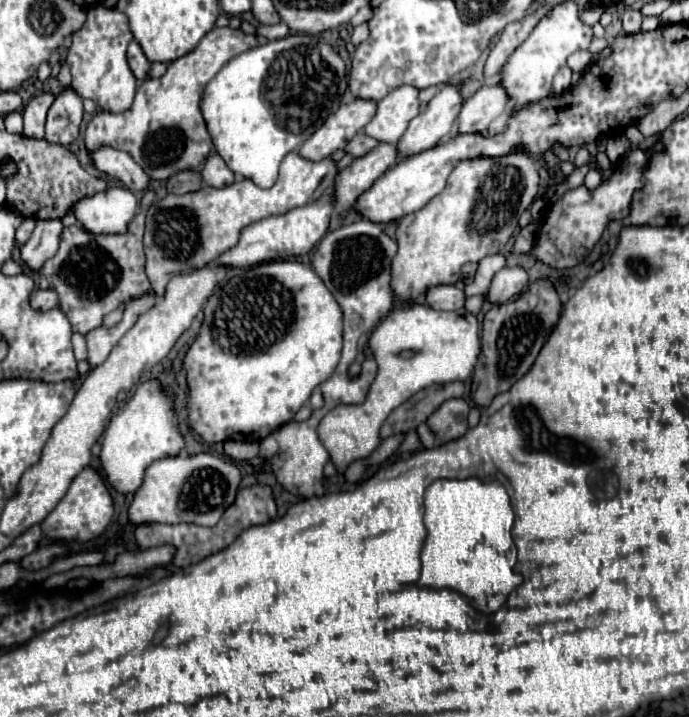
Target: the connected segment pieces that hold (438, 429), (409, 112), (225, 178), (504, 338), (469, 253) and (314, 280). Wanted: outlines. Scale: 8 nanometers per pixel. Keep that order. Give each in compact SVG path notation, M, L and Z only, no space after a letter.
M452 399L452 401L446 401L444 405L440 405L440 409L436 409L436 413L432 413L432 417L428 417L426 423L428 423L430 431L436 435L438 443L448 443L466 433L468 411L470 411L470 407L464 399Z
M402 85L398 89L392 89L382 101L378 101L376 115L364 127L364 133L376 141L398 143L418 111L420 101L414 87Z
M212 155L206 159L202 177L204 177L204 183L210 187L224 187L224 185L234 183L234 173L226 167L226 163L220 155Z
M538 279L528 291L524 291L516 301L508 301L502 305L494 305L486 317L484 317L484 329L482 329L482 355L476 365L476 371L472 375L472 385L470 385L470 395L472 401L478 407L488 407L492 399L504 391L508 391L536 361L542 345L548 341L548 327L552 333L552 327L556 325L560 315L560 299L558 291L552 285L550 279Z
M516 149L502 157L460 161L444 187L426 207L400 219L398 253L392 261L392 289L398 297L416 297L434 285L452 285L462 265L498 253L518 227L518 217L532 205L540 175L536 157Z
M298 261L262 263L228 279L206 301L198 337L182 363L190 389L186 401L190 429L208 445L220 441L262 441L292 421L294 413L310 399L312 389L334 373L340 345L342 309L308 265Z

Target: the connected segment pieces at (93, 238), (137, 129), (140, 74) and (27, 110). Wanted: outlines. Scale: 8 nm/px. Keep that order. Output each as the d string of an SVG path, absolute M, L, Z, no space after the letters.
M144 211L136 215L136 221L132 221L128 233L120 237L92 235L80 225L64 227L58 253L40 269L40 289L52 289L58 293L58 307L66 313L74 333L86 337L92 329L102 327L104 317L116 311L122 303L130 303L152 293L150 281L144 273L142 237Z
M216 27L202 37L198 47L172 61L160 79L146 79L138 89L134 103L124 113L100 111L88 123L84 131L84 143L88 153L102 147L114 147L132 155L132 159L150 175L150 179L168 179L170 175L186 169L194 169L208 157L212 139L206 131L198 103L204 87L210 79L236 55L254 49L258 45L254 35L246 35L240 29Z
M132 41L128 45L128 65L130 65L130 69L132 69L132 73L134 73L134 77L138 81L144 81L146 79L150 61L144 57L144 53L142 53L142 49L140 49L140 45L136 41Z
M50 91L38 93L26 107L24 107L24 131L22 135L26 137L34 137L34 139L42 139L44 137L44 129L42 125L46 123L46 113L50 109L50 105L54 103L56 95Z

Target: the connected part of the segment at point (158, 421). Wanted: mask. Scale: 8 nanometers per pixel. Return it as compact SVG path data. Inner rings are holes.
M146 381L138 385L132 399L110 419L102 435L100 465L106 481L116 493L136 493L144 481L146 469L158 459L178 455L182 447L184 441L176 427L176 415L172 411L170 397L160 391L158 381Z

